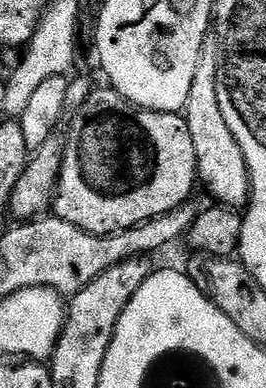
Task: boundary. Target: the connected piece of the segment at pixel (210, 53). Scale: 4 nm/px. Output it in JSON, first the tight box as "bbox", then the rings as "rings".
{"bbox":[184,34,249,209],"rings":[[[210,34],[203,42],[199,66],[195,66],[195,79],[191,82],[191,94],[187,94],[184,118],[195,142],[197,174],[203,188],[205,184],[206,190],[217,199],[214,201],[218,205],[240,209],[249,203],[249,171],[243,158],[243,150],[239,150],[239,142],[235,142],[235,134],[231,134],[231,126],[227,126],[223,110],[219,110],[217,78],[220,70],[221,44],[216,35]]]}

